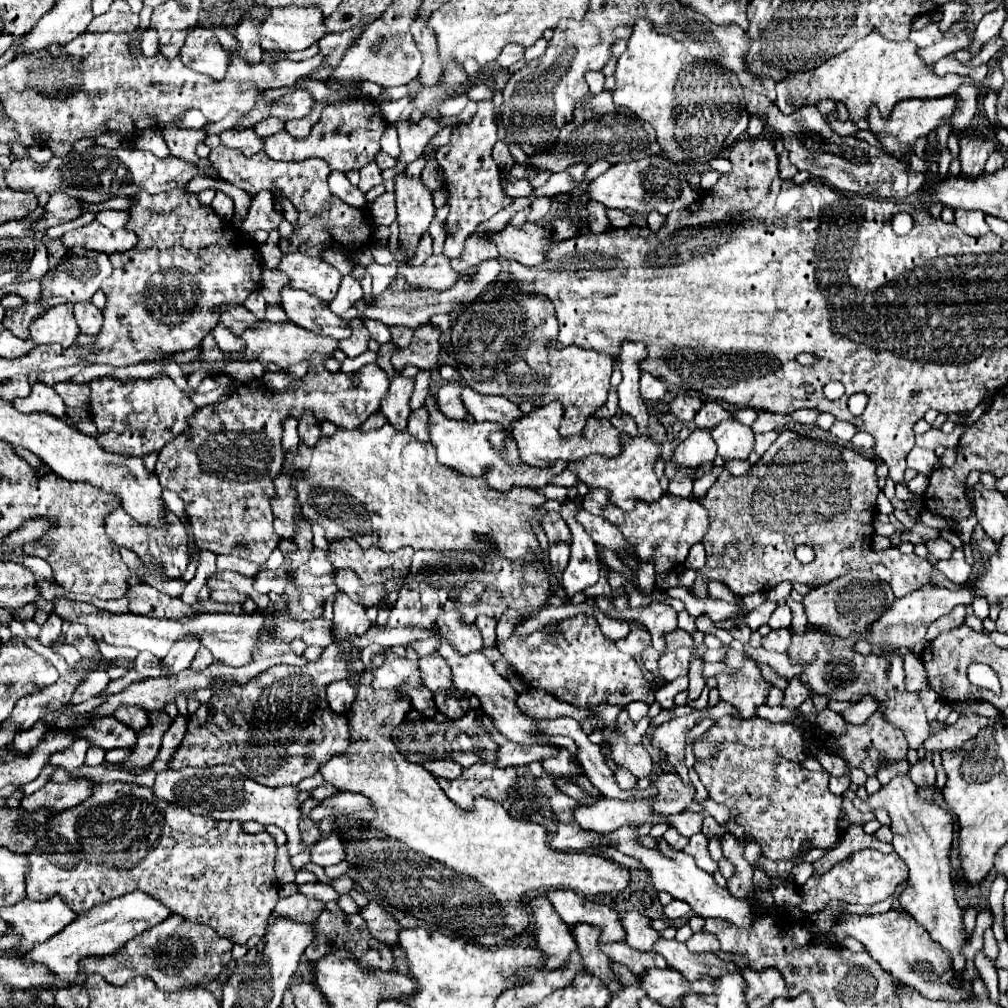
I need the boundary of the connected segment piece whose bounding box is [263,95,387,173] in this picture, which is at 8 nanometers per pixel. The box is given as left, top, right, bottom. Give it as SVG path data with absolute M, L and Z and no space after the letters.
M371 97L351 99L347 105L325 107L321 119L311 127L311 133L305 139L297 139L287 131L279 131L271 137L265 137L265 153L277 161L303 161L311 157L325 159L331 169L347 173L359 171L363 165L371 163L375 155L381 151L381 135L387 127L387 121L381 115L381 109Z

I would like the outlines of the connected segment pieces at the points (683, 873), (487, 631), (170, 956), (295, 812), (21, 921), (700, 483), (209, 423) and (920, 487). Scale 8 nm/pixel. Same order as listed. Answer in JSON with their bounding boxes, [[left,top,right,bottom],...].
[[607,827,755,927],[475,617,497,647],[81,913,233,991],[151,765,313,853],[1,897,75,953],[693,455,723,499],[155,363,387,565],[907,475,927,495]]

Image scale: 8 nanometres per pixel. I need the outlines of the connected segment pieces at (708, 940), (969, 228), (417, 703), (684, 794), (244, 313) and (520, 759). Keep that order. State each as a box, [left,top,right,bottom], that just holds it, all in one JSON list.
[[687,931,721,953],[954,209,989,237],[399,685,437,717],[653,773,695,815],[221,305,261,335],[497,741,557,767]]

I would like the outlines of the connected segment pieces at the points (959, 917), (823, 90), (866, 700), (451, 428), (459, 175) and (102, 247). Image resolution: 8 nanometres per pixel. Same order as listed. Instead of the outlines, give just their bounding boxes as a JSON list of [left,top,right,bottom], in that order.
[[867,775,969,989],[777,31,987,119],[841,697,877,725],[425,395,565,491],[437,99,515,259],[73,221,137,255]]

